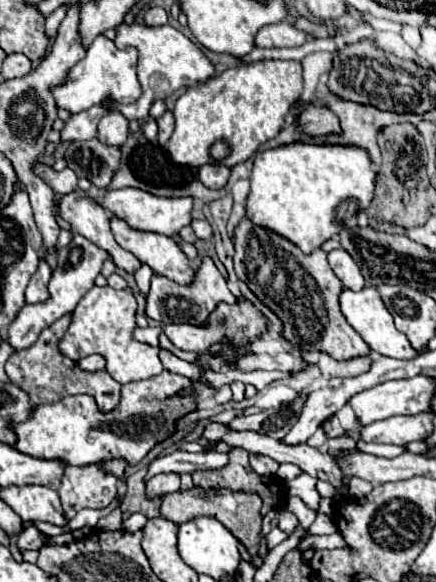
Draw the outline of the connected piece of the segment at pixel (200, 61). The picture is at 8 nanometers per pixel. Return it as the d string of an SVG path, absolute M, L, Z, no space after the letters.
M120 24L118 36L114 42L118 48L132 46L140 52L138 80L142 84L142 96L132 104L112 104L112 108L120 112L124 118L128 118L130 122L148 118L150 104L156 98L166 98L180 88L196 88L214 78L214 64L206 58L206 54L190 38L186 38L180 30L172 28L170 24L158 26L158 28L150 28L144 24L132 24L132 26Z

